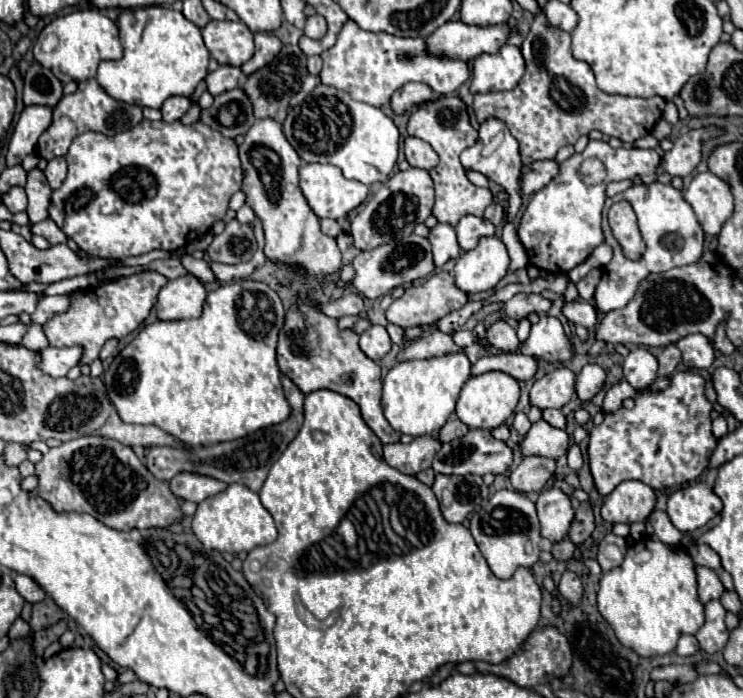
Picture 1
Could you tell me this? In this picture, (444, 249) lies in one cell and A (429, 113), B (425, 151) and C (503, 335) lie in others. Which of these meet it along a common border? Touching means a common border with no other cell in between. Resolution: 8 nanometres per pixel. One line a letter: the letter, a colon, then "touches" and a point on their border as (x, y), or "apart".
A: touches (447, 223)
B: apart
C: apart

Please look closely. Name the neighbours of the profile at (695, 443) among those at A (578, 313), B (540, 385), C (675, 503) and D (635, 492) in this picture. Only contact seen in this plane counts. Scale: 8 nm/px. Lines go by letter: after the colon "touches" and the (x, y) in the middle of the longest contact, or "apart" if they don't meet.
A: apart
B: apart
C: touches (684, 486)
D: touches (632, 479)

